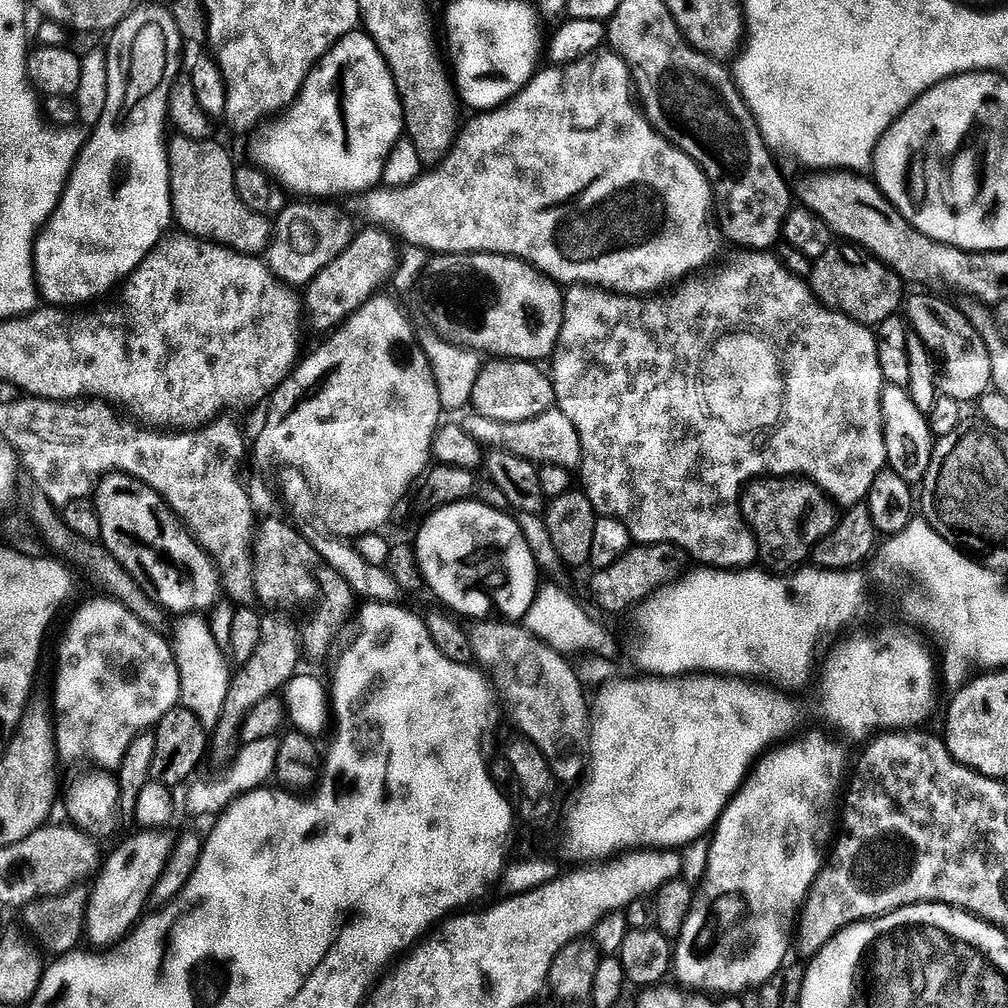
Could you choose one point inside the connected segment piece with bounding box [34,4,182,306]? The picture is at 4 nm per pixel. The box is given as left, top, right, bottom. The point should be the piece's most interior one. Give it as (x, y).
(116, 207)

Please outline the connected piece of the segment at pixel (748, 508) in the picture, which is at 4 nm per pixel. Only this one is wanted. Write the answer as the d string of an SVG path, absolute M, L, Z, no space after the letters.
M772 474L767 478L751 481L743 489L740 497L740 513L756 539L759 563L773 574L788 574L807 565L812 549L836 529L836 523L841 518L841 513L831 496L825 494L814 481L796 474Z

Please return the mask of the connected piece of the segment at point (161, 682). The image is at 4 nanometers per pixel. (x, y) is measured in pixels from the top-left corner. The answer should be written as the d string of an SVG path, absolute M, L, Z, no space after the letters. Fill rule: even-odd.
M99 598L92 600L89 604L81 606L78 614L72 620L72 625L68 628L68 633L64 636L64 641L60 644L60 657L56 660L56 676L54 675L54 715L56 718L56 750L61 757L69 756L72 760L93 760L93 765L104 770L116 770L124 755L130 750L134 738L142 732L155 729L157 722L181 703L179 668L176 665L176 658L173 652L173 645L161 633L154 631L148 625L144 625L138 617L125 608L116 600Z

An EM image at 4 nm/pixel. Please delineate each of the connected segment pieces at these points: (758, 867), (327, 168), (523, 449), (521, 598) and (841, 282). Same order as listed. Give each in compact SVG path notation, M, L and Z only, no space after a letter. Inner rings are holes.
M806 736L792 743L769 751L753 767L714 829L712 849L708 852L708 873L704 876L704 885L698 888L698 895L692 901L692 913L688 915L688 923L692 927L684 928L674 944L674 976L681 980L677 981L685 989L707 993L708 980L712 979L714 987L722 987L723 978L716 976L716 972L724 968L720 955L724 955L728 963L728 988L732 994L744 994L740 992L747 988L759 989L760 985L774 978L774 974L778 974L789 959L788 948L790 952L794 944L794 929L800 909L805 907L813 891L838 828L838 801L846 780L844 754L838 745L822 736ZM704 920L712 920L712 928L716 932L723 930L724 920L732 920L732 940L723 940L712 932L704 932L708 928Z
M363 30L351 32L349 36L343 36L338 43L331 48L323 58L312 69L312 73L306 78L306 82L300 88L300 94L292 104L288 105L283 114L277 115L271 121L269 128L264 128L252 140L252 156L257 165L263 168L269 176L280 180L292 192L297 192L300 198L336 198L332 196L344 196L347 192L358 192L364 194L384 179L384 167L388 161L388 155L394 150L394 146L405 135L404 130L404 111L398 98L398 90L394 86L394 78L378 50L378 46L368 37L368 33Z
M555 406L544 411L538 418L526 419L524 422L498 422L497 419L472 412L461 420L460 427L484 450L508 452L511 456L528 460L537 466L549 464L576 470L579 469L580 460L584 456L577 428L570 422L570 418Z
M469 498L446 506L433 512L423 521L420 533L414 539L416 557L424 575L425 585L445 604L464 616L473 616L473 621L480 622L485 618L497 617L508 622L520 622L528 615L530 606L536 600L538 583L536 584L536 556L515 520L515 515L507 511L499 512L488 504L479 504L476 498Z
M847 242L833 243L822 258L812 266L812 293L833 312L846 314L859 324L875 326L886 322L886 318L897 315L906 300L905 281L890 271L881 260L865 252L863 248Z

